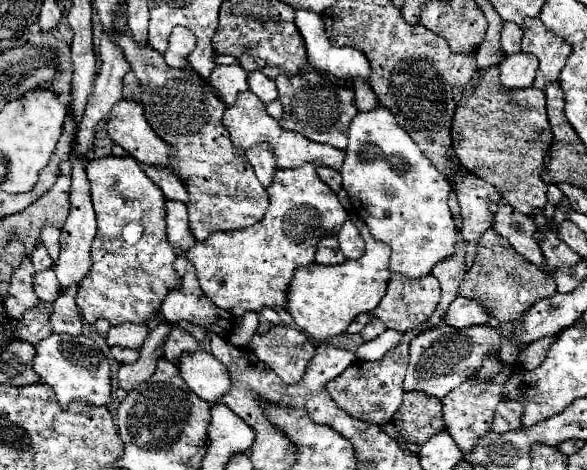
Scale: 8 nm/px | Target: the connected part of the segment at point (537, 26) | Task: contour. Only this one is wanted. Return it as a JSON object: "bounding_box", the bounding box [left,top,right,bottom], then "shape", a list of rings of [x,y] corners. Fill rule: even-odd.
{"bounding_box":[521,18,571,90],"shape":[[[527,18],[521,52],[539,58],[539,70],[533,86],[545,90],[549,82],[559,80],[559,74],[571,54],[571,44],[567,44],[563,38],[555,36],[549,28],[545,28],[539,18]]]}

